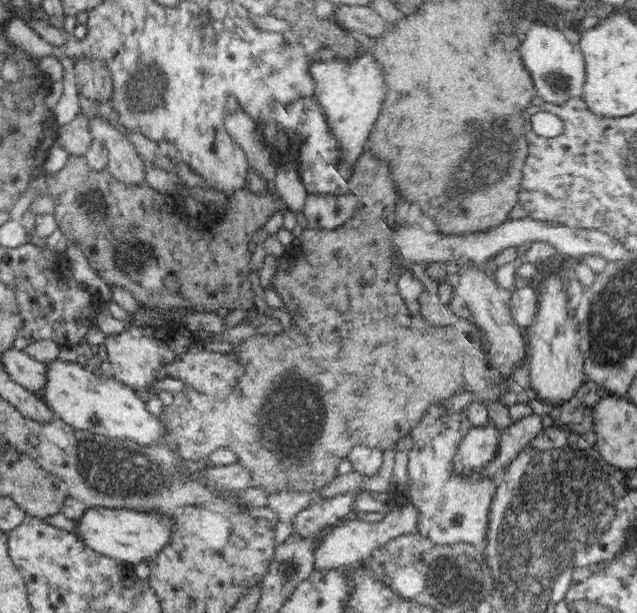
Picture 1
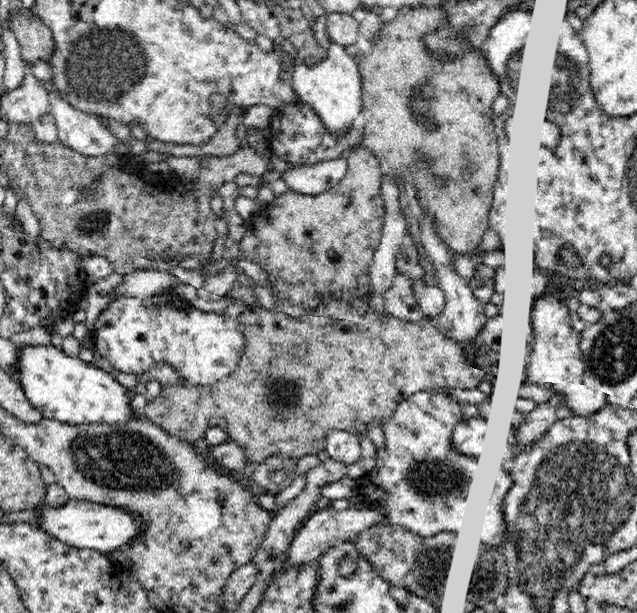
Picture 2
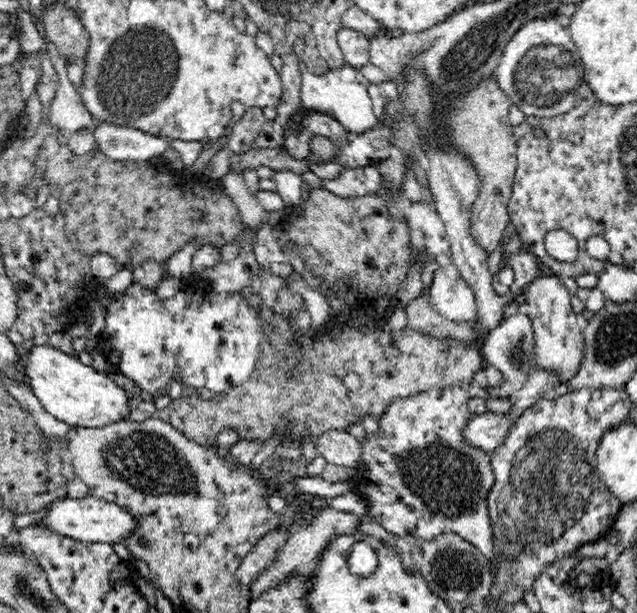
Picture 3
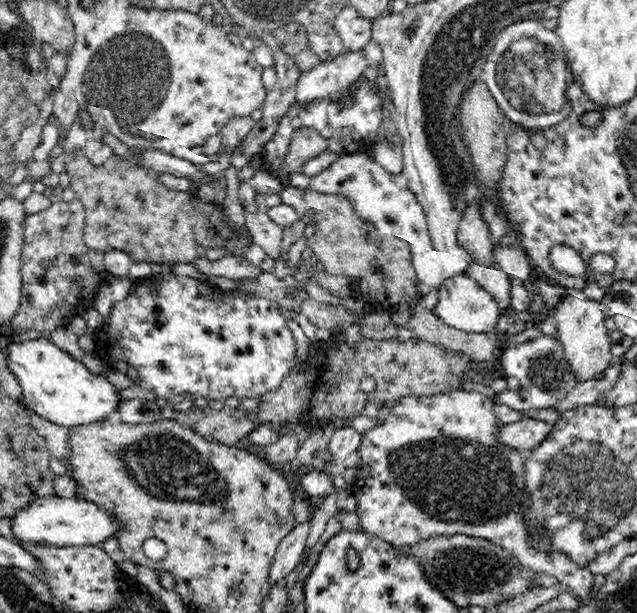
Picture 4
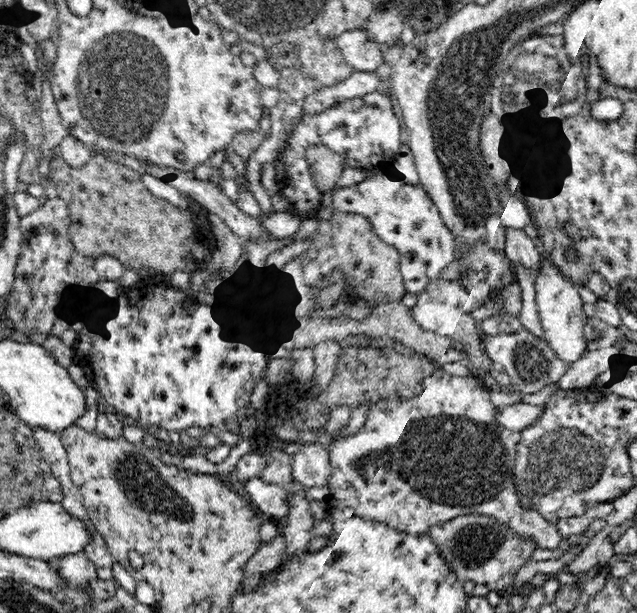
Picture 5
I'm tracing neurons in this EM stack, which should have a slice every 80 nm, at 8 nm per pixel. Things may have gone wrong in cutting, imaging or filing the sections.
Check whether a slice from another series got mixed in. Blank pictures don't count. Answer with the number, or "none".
none

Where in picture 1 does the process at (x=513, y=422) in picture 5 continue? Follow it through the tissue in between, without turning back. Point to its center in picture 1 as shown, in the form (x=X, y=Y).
(x=479, y=447)

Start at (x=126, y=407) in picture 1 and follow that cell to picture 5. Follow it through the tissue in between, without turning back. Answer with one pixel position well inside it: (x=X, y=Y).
(x=45, y=396)

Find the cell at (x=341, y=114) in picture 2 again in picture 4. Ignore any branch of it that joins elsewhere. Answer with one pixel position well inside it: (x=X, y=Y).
(x=334, y=79)

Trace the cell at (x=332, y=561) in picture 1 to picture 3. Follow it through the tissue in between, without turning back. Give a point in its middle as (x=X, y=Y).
(x=301, y=553)

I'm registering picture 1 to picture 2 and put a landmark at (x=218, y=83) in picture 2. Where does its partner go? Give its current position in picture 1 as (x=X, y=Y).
(x=236, y=101)

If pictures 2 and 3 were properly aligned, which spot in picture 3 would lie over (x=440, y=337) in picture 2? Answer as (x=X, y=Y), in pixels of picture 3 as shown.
(x=463, y=340)

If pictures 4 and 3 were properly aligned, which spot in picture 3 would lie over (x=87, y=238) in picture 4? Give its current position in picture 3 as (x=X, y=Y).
(x=72, y=241)

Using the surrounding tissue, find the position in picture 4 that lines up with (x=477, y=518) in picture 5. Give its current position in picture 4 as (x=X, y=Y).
(x=483, y=541)

